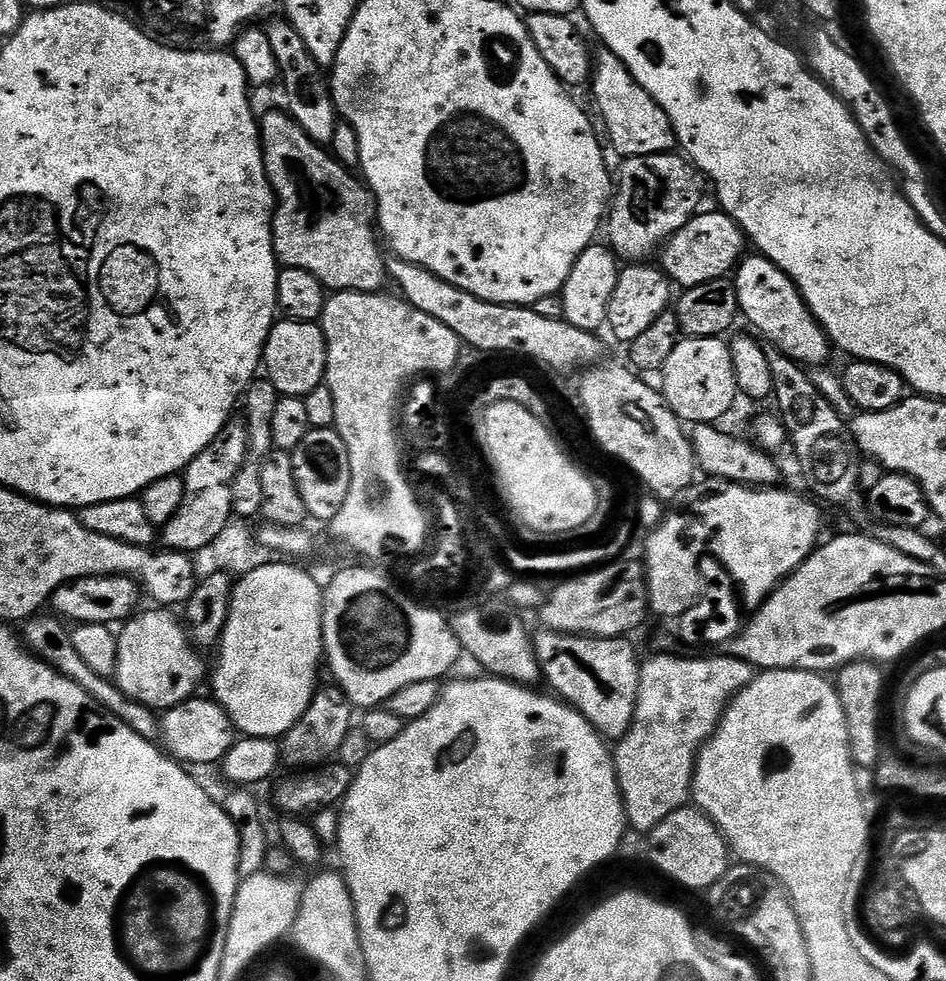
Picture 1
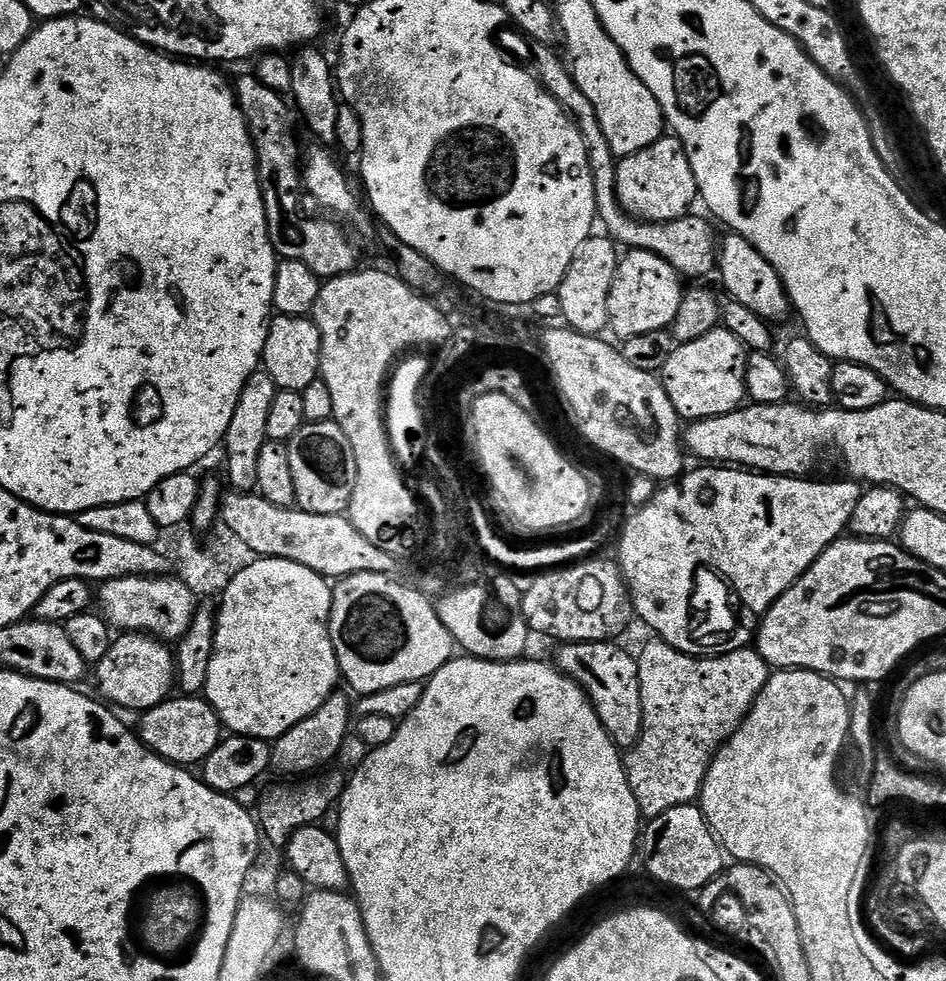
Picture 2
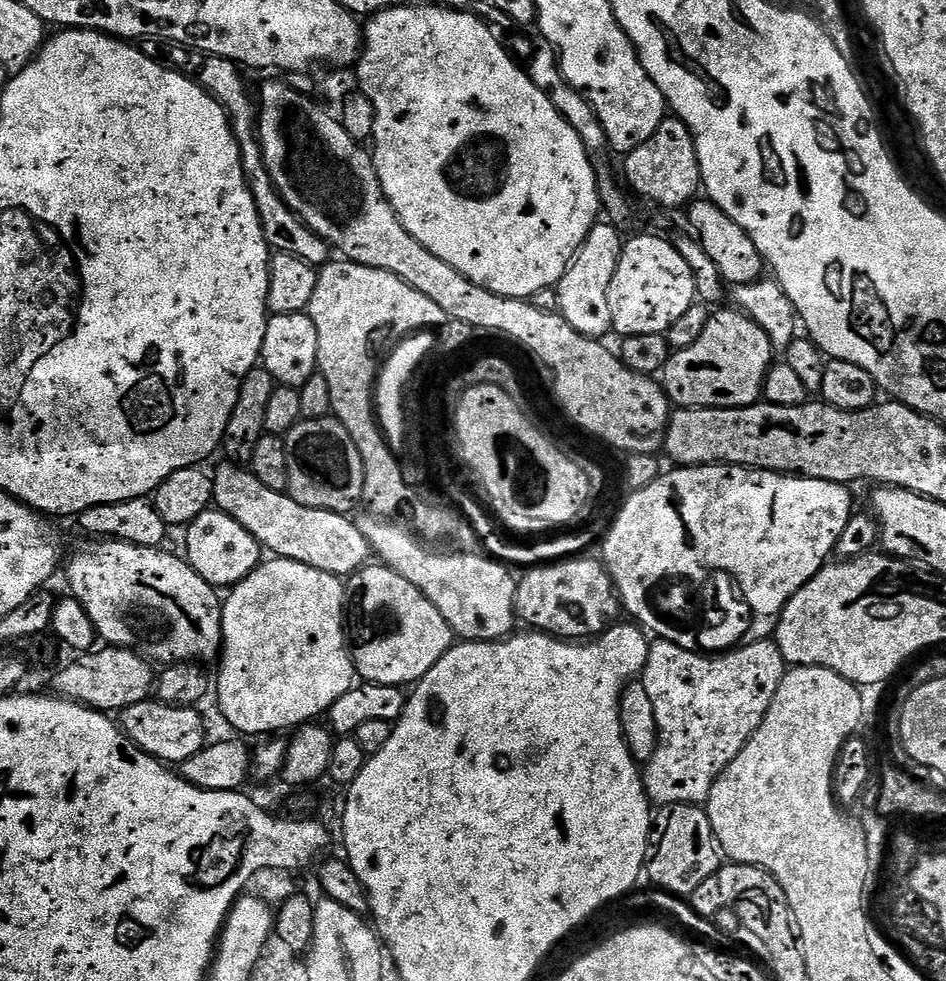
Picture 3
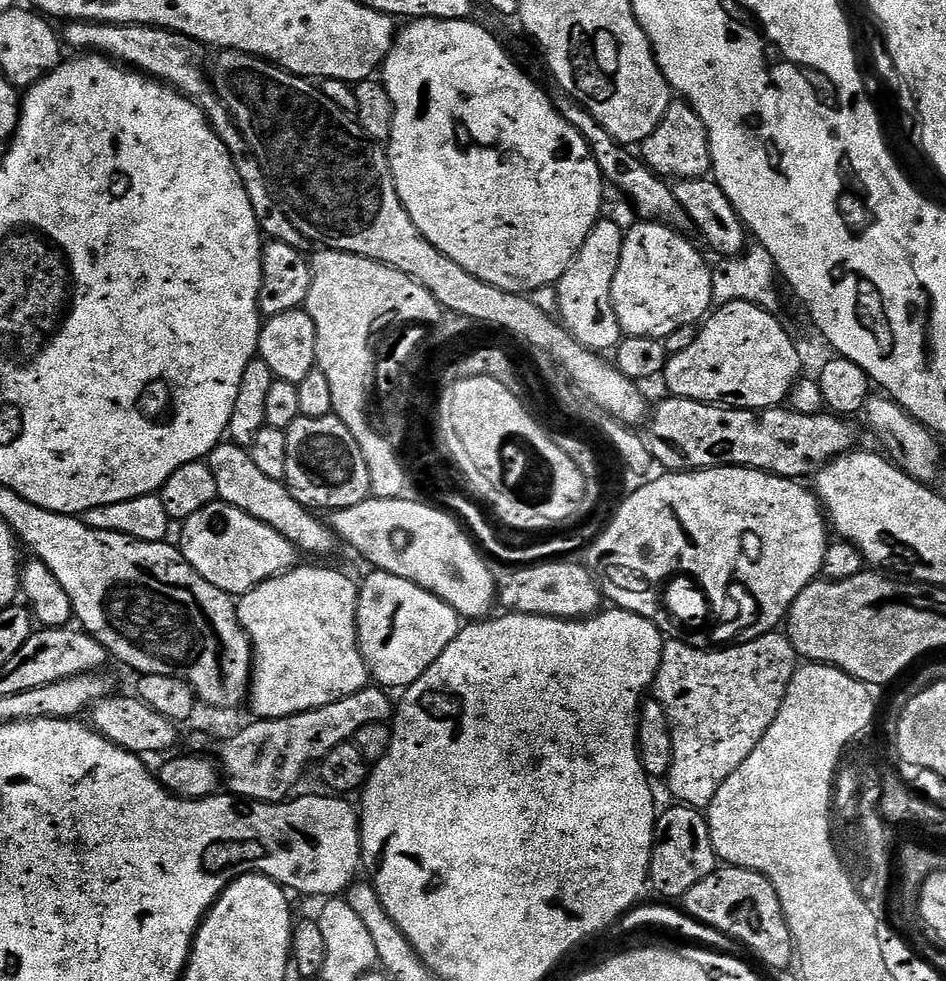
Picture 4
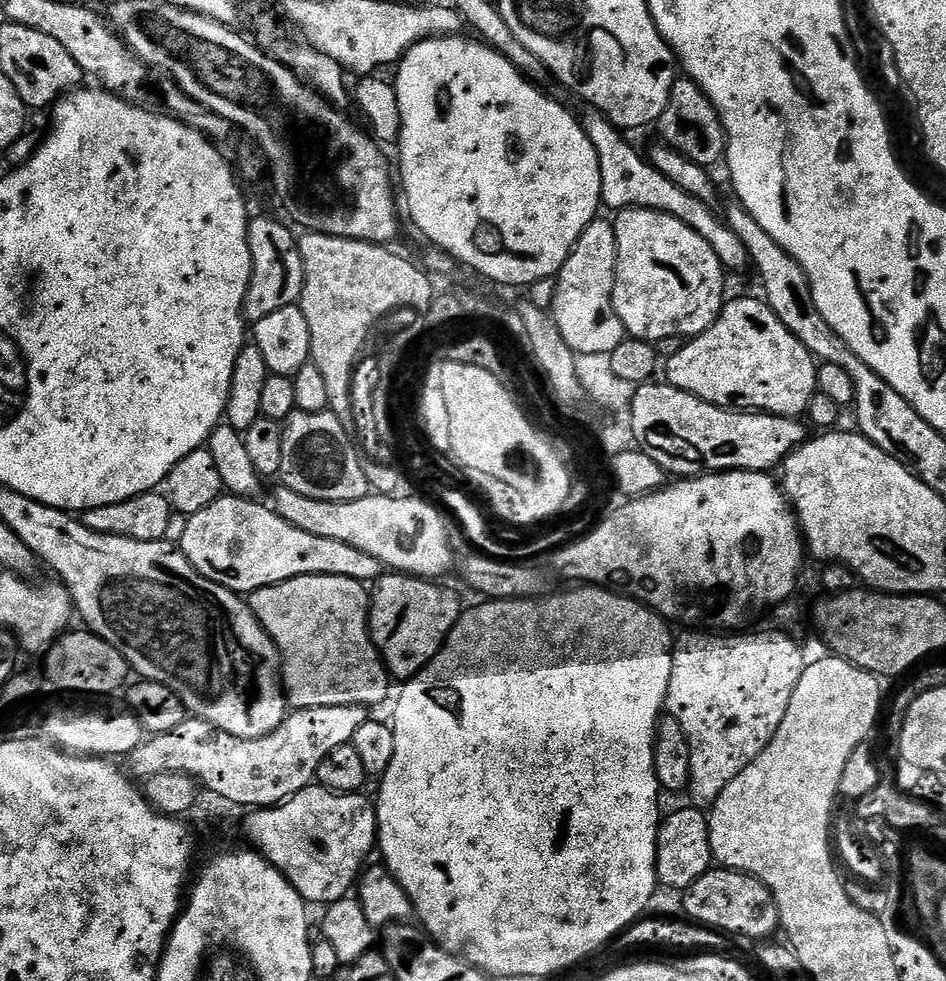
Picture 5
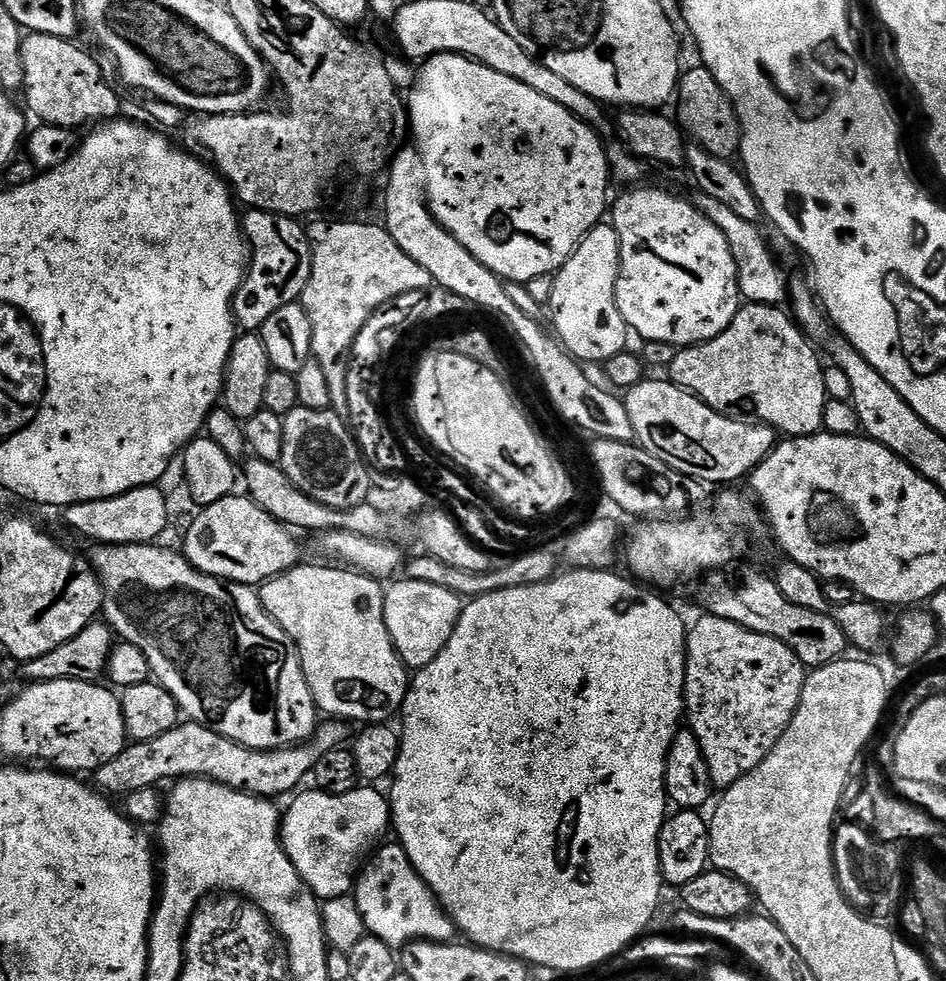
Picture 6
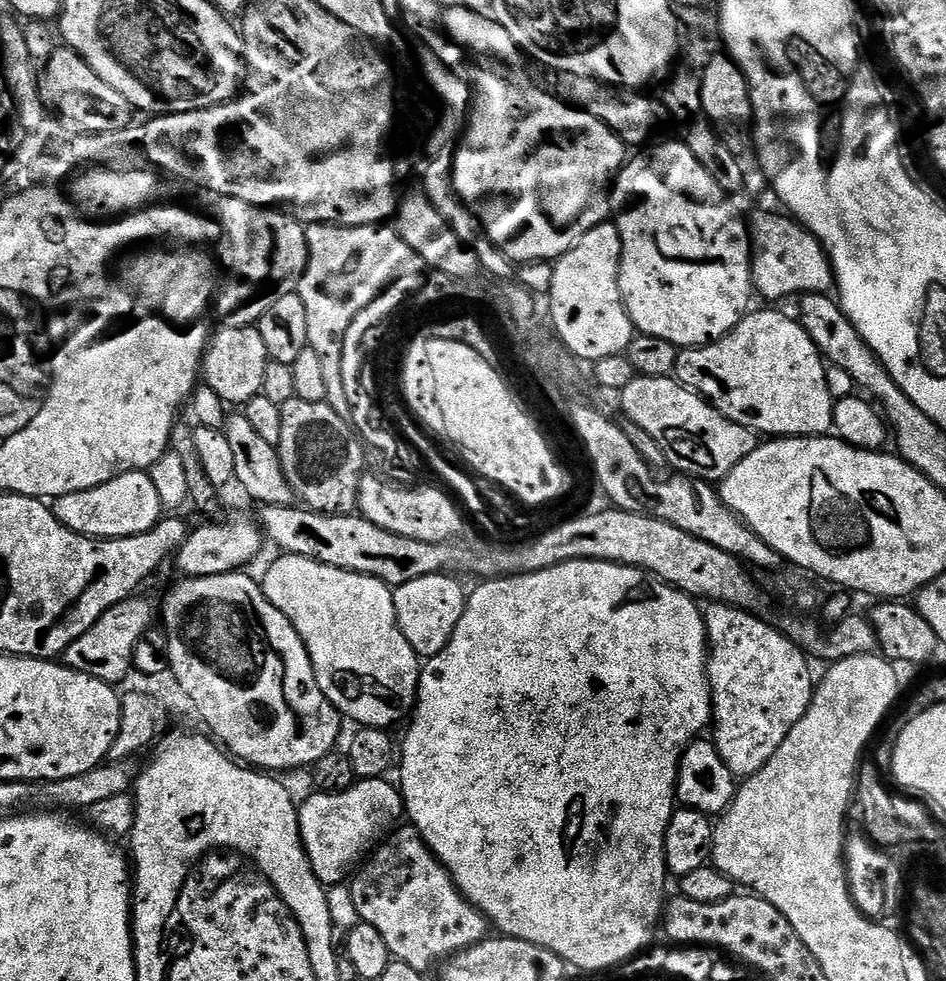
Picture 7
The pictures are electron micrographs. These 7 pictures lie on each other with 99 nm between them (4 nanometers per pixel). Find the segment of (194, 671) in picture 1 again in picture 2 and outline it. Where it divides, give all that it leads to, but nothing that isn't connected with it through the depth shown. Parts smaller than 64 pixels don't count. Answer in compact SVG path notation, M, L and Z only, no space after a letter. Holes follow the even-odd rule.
M125 632L117 635L110 650L106 650L106 658L95 664L94 672L96 684L100 687L99 695L109 705L117 709L129 708L130 711L136 712L135 714L149 712L154 706L169 699L176 684L173 649L165 641L157 640L154 636L145 636L142 632Z

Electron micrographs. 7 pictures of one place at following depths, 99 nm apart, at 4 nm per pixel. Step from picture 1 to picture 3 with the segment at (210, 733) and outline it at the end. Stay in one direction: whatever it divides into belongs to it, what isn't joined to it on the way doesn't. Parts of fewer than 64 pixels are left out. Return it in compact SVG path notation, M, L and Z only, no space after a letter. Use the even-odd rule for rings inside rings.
M149 698L125 708L119 713L118 723L146 754L169 766L179 766L194 758L194 754L198 754L198 750L209 743L210 736L198 713L196 708L175 708L169 704L161 704L159 699Z

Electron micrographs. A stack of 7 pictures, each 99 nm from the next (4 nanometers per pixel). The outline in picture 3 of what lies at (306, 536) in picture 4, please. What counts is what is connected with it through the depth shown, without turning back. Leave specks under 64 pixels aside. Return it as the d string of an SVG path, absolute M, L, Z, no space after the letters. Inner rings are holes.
M223 462L212 472L212 497L215 507L230 514L254 535L261 547L279 559L302 562L347 578L365 567L372 556L369 542L351 517L339 512L302 506L285 492L272 490L241 465Z

